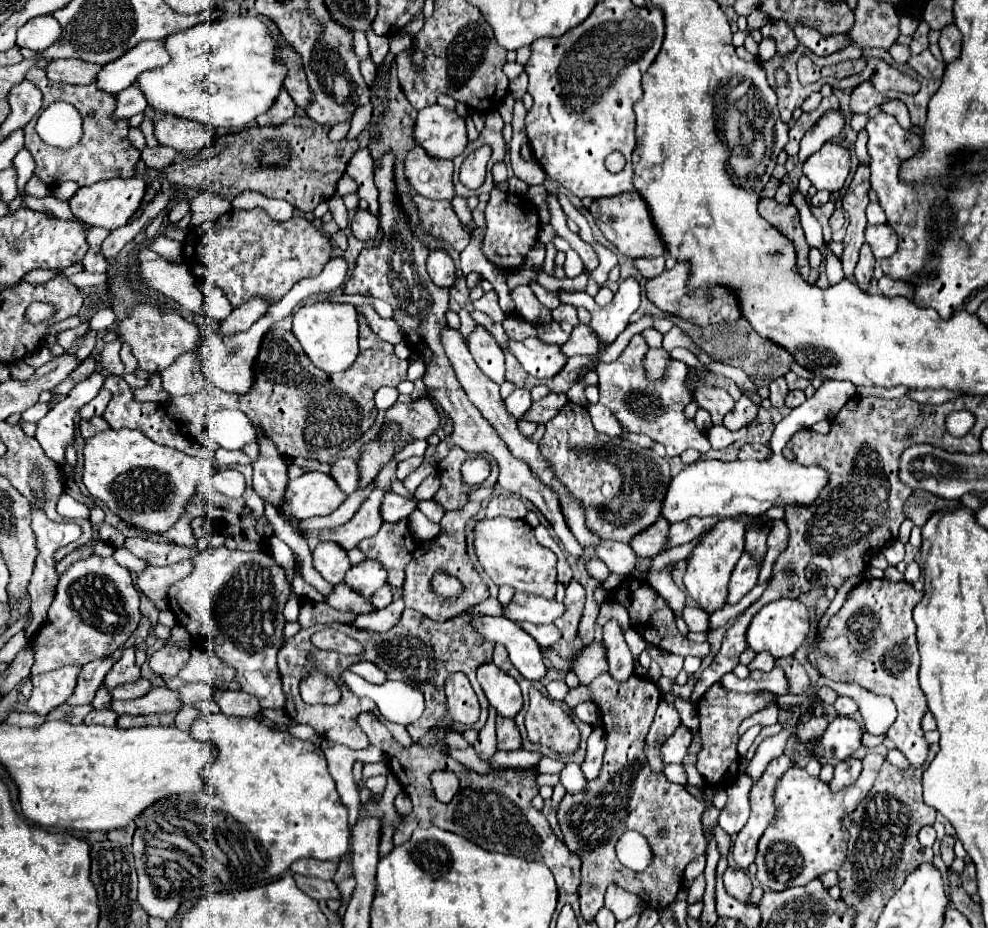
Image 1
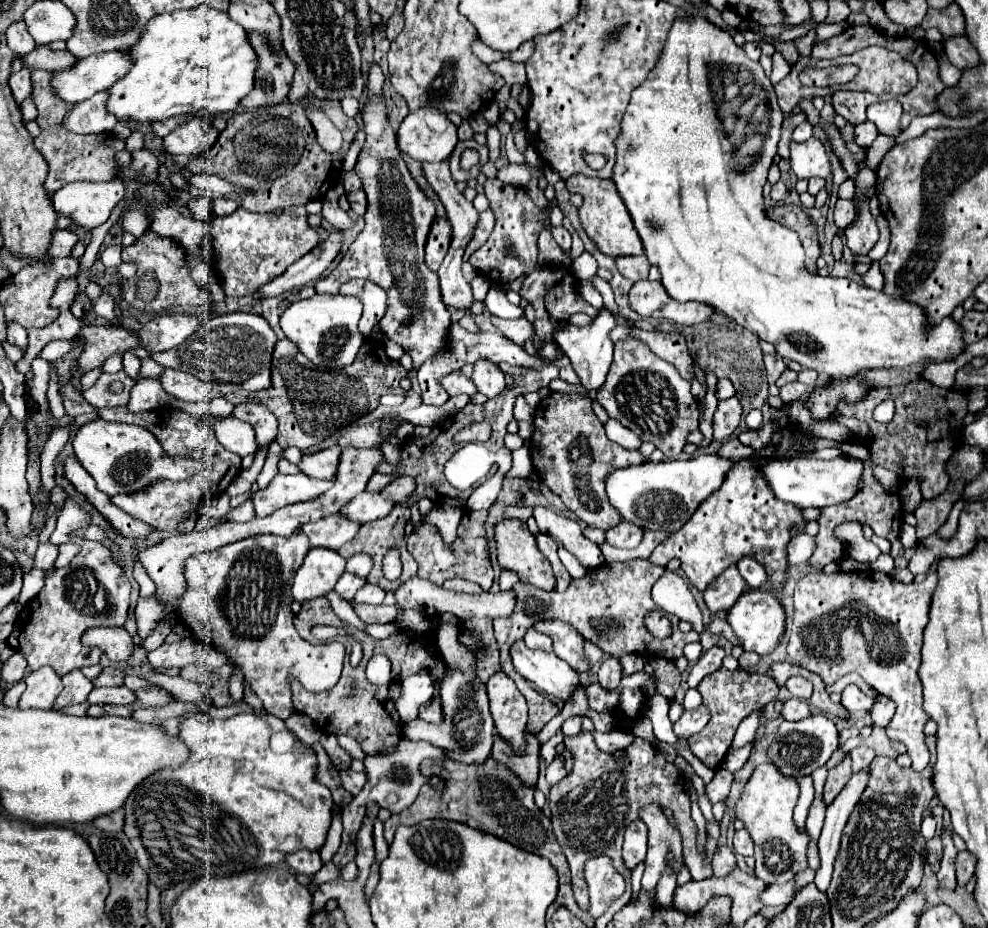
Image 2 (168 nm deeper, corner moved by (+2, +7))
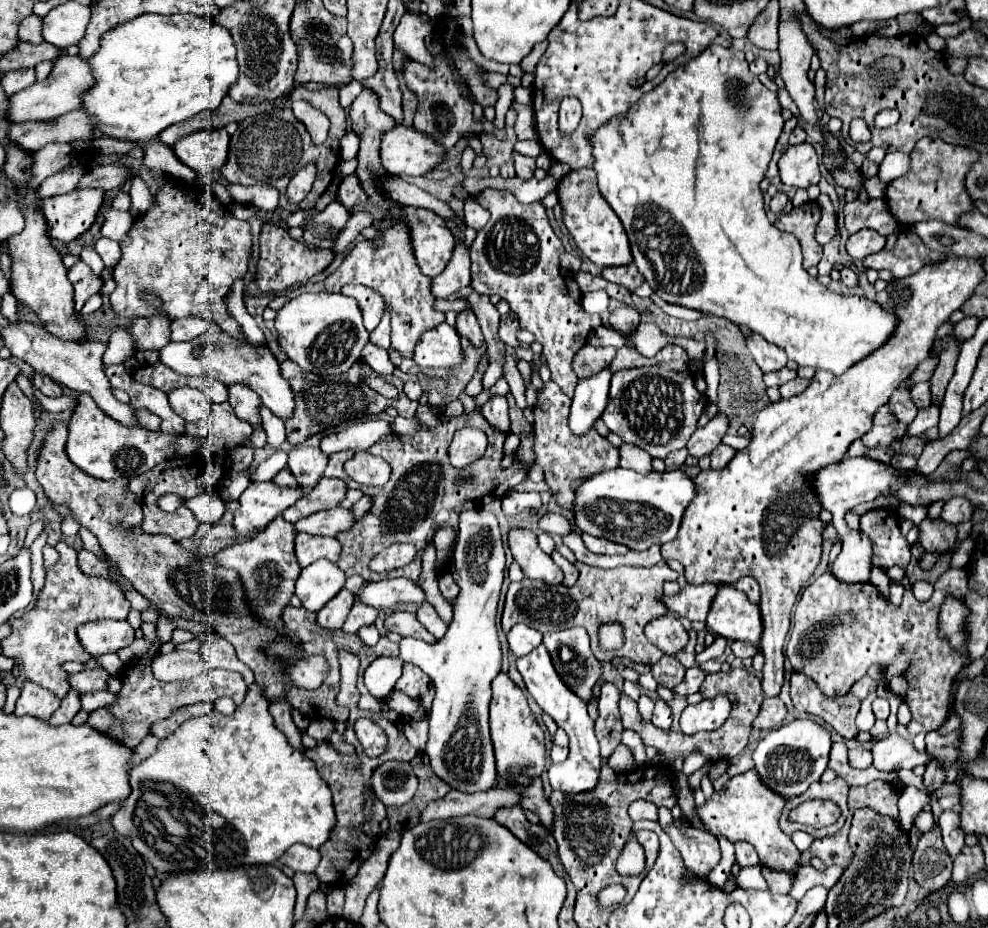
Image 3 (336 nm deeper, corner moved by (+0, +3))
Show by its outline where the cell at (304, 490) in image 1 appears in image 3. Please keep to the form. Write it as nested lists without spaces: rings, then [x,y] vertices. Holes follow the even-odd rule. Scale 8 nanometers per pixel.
[[[273,482],[249,484],[249,488],[239,496],[239,508],[233,514],[233,528],[237,536],[243,536],[245,540],[253,538],[301,496],[301,488],[279,488]]]

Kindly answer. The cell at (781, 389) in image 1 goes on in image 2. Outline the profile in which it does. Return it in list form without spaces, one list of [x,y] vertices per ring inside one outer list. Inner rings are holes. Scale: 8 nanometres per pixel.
[[[765,354],[765,368],[767,368],[769,384],[775,384],[775,382],[777,382],[777,378],[783,374],[783,370],[785,370],[787,366],[785,366],[785,360],[783,360],[781,356]]]

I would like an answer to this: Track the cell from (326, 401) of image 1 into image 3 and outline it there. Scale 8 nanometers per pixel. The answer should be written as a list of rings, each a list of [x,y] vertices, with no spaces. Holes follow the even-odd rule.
[[[287,360],[281,364],[281,374],[285,380],[289,380],[293,394],[295,394],[295,414],[285,420],[285,428],[287,428],[287,442],[297,444],[307,440],[309,436],[333,428],[341,422],[349,422],[349,420],[357,420],[363,416],[371,416],[371,414],[381,414],[385,412],[389,406],[397,408],[397,414],[403,418],[413,418],[419,402],[409,400],[405,394],[399,394],[399,400],[389,400],[381,394],[377,394],[375,390],[371,390],[369,386],[365,386],[361,382],[361,376],[371,376],[373,370],[367,368],[365,364],[357,362],[349,372],[341,374],[341,376],[317,376],[317,374],[307,374],[303,372],[295,362]]]

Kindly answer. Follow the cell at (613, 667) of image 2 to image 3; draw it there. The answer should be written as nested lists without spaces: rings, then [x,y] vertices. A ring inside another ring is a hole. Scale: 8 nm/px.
[[[605,682],[601,686],[601,698],[599,698],[599,718],[595,720],[595,734],[601,746],[601,756],[609,758],[617,744],[621,744],[621,716],[619,716],[619,698],[621,692],[615,688],[615,684]]]

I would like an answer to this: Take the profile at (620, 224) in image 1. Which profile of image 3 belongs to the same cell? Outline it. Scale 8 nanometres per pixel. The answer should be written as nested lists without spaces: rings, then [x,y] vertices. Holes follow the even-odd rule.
[[[591,168],[571,170],[567,176],[563,176],[557,186],[557,196],[559,196],[559,206],[563,212],[563,224],[567,226],[569,234],[573,236],[577,248],[595,266],[601,266],[601,268],[623,266],[633,260],[623,224],[619,222],[619,216],[615,216],[611,206],[605,202],[605,198],[599,194],[597,180],[595,180],[595,174]]]

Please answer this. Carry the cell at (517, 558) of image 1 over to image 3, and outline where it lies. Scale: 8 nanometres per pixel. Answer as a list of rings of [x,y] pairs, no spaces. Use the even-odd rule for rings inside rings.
[[[515,528],[509,532],[509,548],[513,552],[515,562],[523,568],[523,574],[533,580],[543,580],[547,584],[561,584],[563,572],[559,566],[547,556],[539,544],[537,536],[531,530]]]

